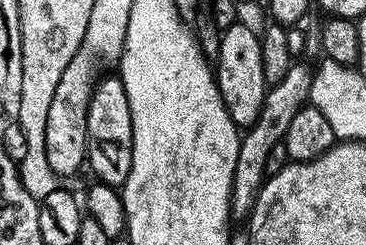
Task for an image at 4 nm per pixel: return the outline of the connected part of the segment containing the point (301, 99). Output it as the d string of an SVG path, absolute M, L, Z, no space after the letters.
M302 63L292 64L284 79L280 79L275 85L267 88L264 107L260 107L260 115L256 123L241 134L240 155L236 159L236 171L232 179L232 195L230 196L230 215L235 222L245 222L254 210L258 192L262 190L262 184L266 182L268 176L266 164L272 147L276 147L276 143L285 141L292 119L296 119L296 115L310 100L314 74L310 69L306 70L299 64Z

